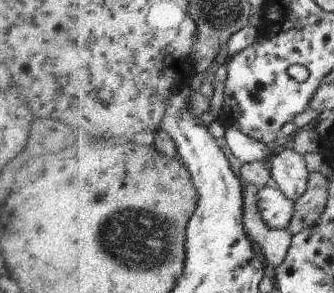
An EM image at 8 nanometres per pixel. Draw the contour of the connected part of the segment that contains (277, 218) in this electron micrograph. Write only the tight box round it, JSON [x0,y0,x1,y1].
[258,183,296,229]

